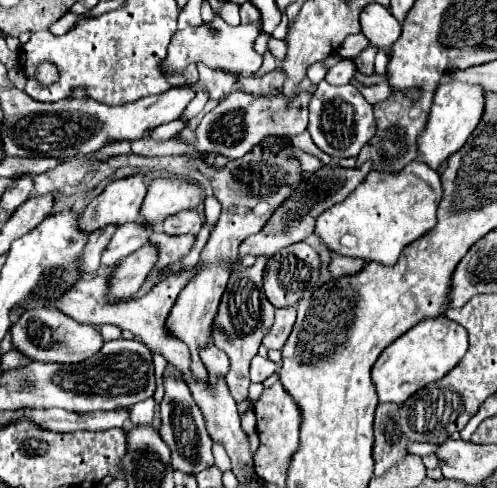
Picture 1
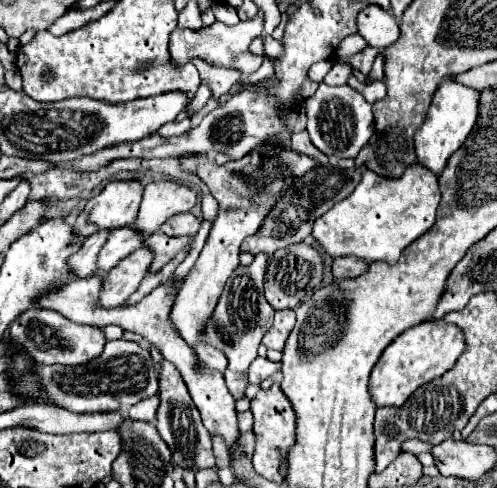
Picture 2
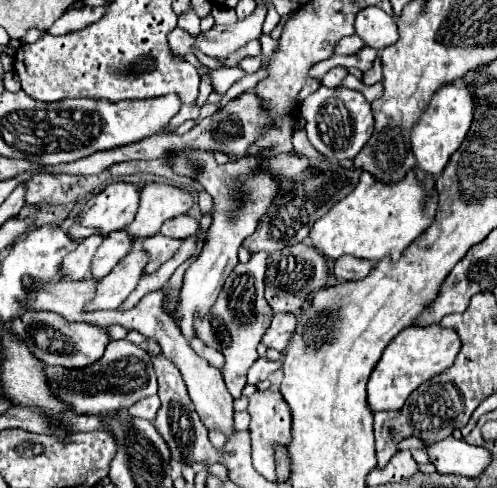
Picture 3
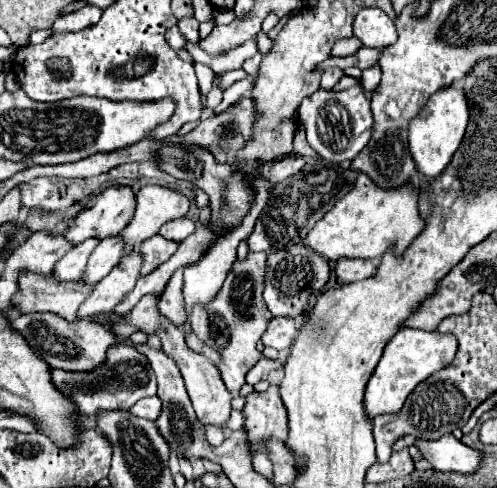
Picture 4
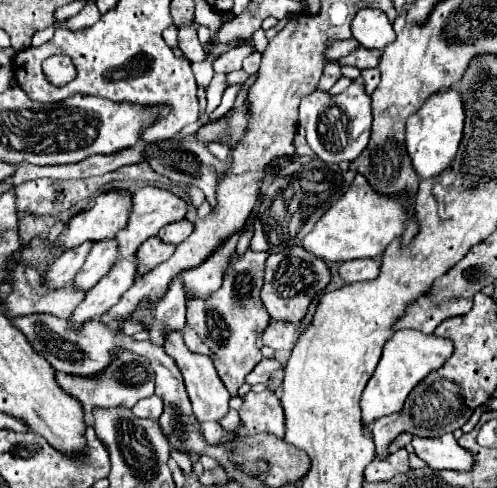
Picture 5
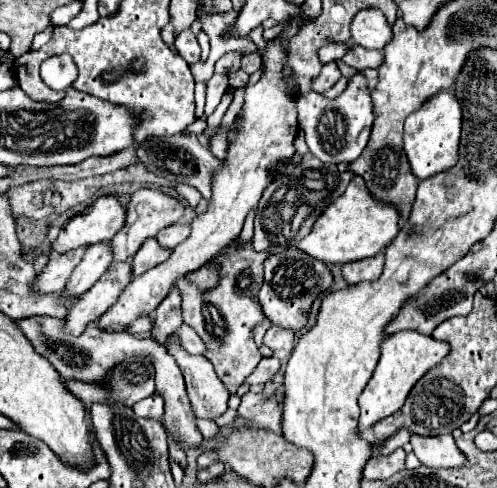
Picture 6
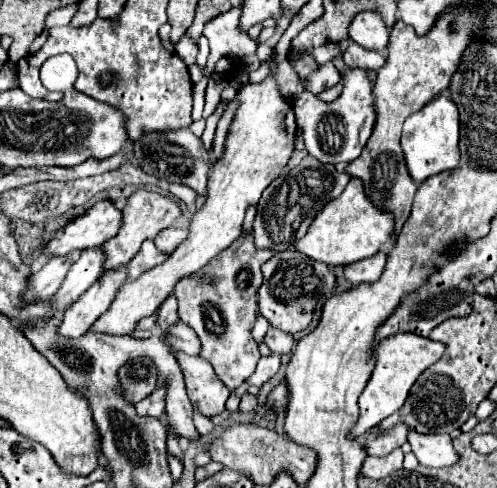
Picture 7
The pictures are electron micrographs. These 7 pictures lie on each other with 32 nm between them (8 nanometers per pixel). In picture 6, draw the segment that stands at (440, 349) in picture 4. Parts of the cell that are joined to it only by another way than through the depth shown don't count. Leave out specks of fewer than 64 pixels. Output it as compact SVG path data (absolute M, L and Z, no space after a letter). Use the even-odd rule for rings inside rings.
M404 330L404 332L396 332L396 334L388 336L380 344L378 366L376 366L368 386L360 394L358 432L362 434L370 426L374 426L378 420L398 412L402 408L408 392L416 384L416 380L420 380L420 376L424 376L428 372L428 368L436 366L446 354L448 354L448 344L444 344L442 340L432 340L430 336L412 332L412 330Z

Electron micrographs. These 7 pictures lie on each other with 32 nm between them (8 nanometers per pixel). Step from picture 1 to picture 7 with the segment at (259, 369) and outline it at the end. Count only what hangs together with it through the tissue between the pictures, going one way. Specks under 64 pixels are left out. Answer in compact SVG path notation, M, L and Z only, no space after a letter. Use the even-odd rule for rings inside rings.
M262 356L258 360L258 366L256 366L256 372L246 380L250 386L262 386L266 380L270 380L280 368L280 356Z

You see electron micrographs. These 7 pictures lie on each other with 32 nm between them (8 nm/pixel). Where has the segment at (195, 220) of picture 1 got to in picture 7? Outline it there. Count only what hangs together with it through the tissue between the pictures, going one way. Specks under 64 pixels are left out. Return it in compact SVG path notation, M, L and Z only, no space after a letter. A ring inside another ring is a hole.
M166 228L164 232L160 232L160 236L154 238L154 244L160 252L164 254L172 254L180 244L182 240L188 236L188 230L186 228Z

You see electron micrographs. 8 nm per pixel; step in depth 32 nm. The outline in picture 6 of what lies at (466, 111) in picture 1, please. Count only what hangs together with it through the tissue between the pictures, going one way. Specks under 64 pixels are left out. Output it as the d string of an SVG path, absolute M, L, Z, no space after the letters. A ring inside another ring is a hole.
M440 92L420 110L412 112L404 122L404 152L412 174L418 180L426 180L438 172L450 170L458 162L458 142L460 142L462 112L456 96L452 92Z

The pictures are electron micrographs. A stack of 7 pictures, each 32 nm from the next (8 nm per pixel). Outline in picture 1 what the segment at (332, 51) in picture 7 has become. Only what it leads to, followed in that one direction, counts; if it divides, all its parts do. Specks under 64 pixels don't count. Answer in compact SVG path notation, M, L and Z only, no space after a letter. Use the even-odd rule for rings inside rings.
M358 32L358 34L348 36L348 38L342 42L342 46L338 48L338 54L340 54L340 58L354 58L354 56L358 56L366 46L368 46L368 40L364 40L364 36Z

